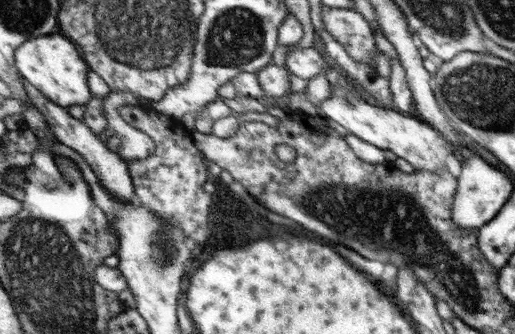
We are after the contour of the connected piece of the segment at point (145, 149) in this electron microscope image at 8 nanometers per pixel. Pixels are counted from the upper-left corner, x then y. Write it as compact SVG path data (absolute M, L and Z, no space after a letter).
M110 96L110 100L106 102L106 118L108 126L105 128L106 134L112 136L120 144L120 151L117 151L123 159L146 160L156 154L157 142L143 130L134 128L128 121L122 117L118 111L118 100L114 100Z

